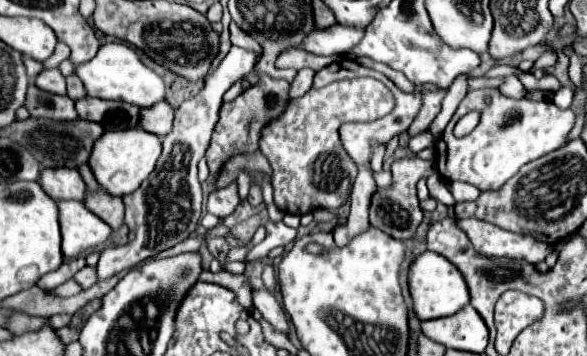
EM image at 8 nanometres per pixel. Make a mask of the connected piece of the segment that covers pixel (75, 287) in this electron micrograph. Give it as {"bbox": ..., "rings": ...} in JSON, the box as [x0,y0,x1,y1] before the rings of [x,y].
{"bbox":[52,280,82,296],"rings":[[[68,280],[68,282],[64,282],[64,284],[60,284],[56,290],[52,290],[54,294],[58,294],[58,296],[74,296],[74,294],[78,294],[78,292],[82,292],[82,288],[80,288],[80,284],[76,282],[76,280]]]}

